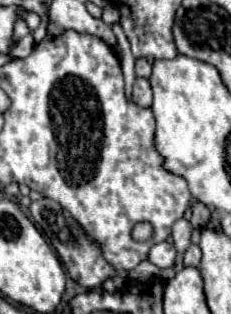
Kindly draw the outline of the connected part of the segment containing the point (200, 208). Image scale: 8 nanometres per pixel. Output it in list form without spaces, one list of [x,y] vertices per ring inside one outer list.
[[[195,203],[193,205],[193,217],[191,217],[191,225],[193,227],[197,227],[197,229],[205,227],[207,221],[209,221],[209,217],[211,217],[211,211],[203,203]]]

